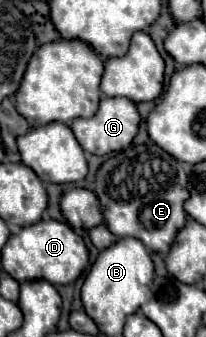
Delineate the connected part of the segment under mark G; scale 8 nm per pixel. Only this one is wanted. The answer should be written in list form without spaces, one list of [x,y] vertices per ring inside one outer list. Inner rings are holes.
[[[103,98],[99,102],[99,110],[91,118],[75,118],[71,124],[71,130],[77,138],[77,142],[83,146],[83,150],[103,156],[109,152],[121,152],[125,146],[129,146],[137,134],[139,128],[139,112],[133,102],[127,98]]]

